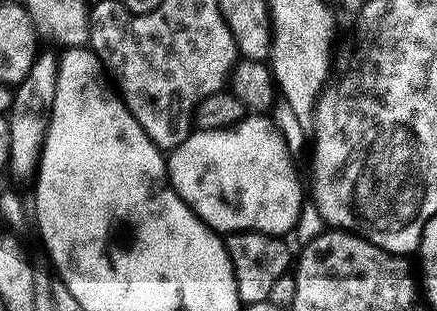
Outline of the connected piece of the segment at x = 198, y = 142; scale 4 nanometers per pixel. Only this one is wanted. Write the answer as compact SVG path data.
M253 112L226 130L197 130L183 140L174 150L168 151L167 169L169 185L193 213L214 232L257 230L260 234L285 236L296 227L303 209L301 178L297 175L294 155L285 136L273 123L272 117Z

